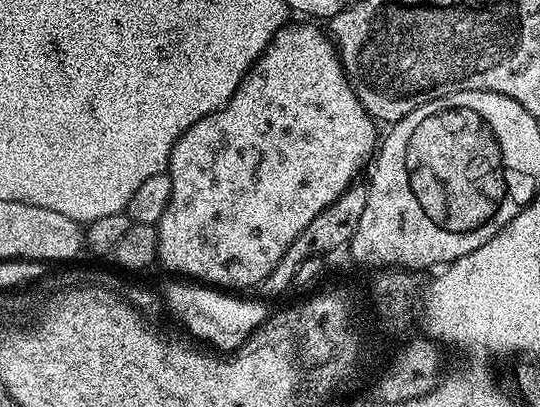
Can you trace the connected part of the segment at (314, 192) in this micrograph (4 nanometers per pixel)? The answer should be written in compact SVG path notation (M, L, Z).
M288 23L275 32L275 38L267 44L267 50L263 52L251 69L243 76L243 81L237 87L237 91L217 111L197 119L193 127L187 130L175 140L175 146L171 152L171 163L169 172L173 183L173 195L169 199L169 207L165 207L165 215L161 215L159 224L159 256L158 264L164 265L171 275L182 275L184 278L196 282L203 282L205 285L216 286L226 291L247 291L250 285L262 286L263 280L277 267L281 255L333 203L340 195L353 184L355 177L372 160L377 149L377 137L375 141L375 118L369 116L365 107L357 99L355 90L351 88L351 82L347 79L347 72L339 62L339 50L335 48L335 42L326 32L318 29L318 24L303 23L307 25L294 25Z

